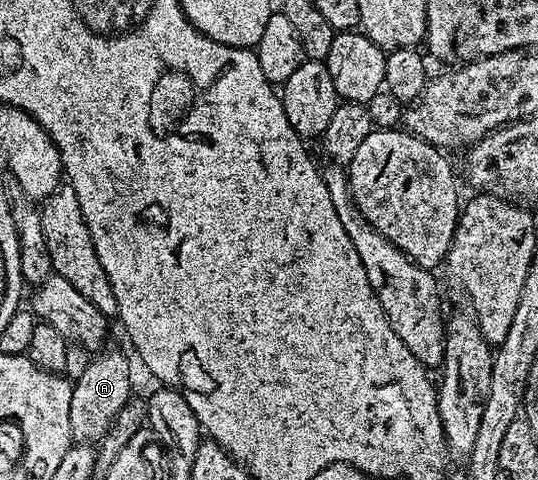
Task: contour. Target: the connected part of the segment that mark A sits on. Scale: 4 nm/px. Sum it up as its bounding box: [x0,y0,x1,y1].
[71,349,131,444]

